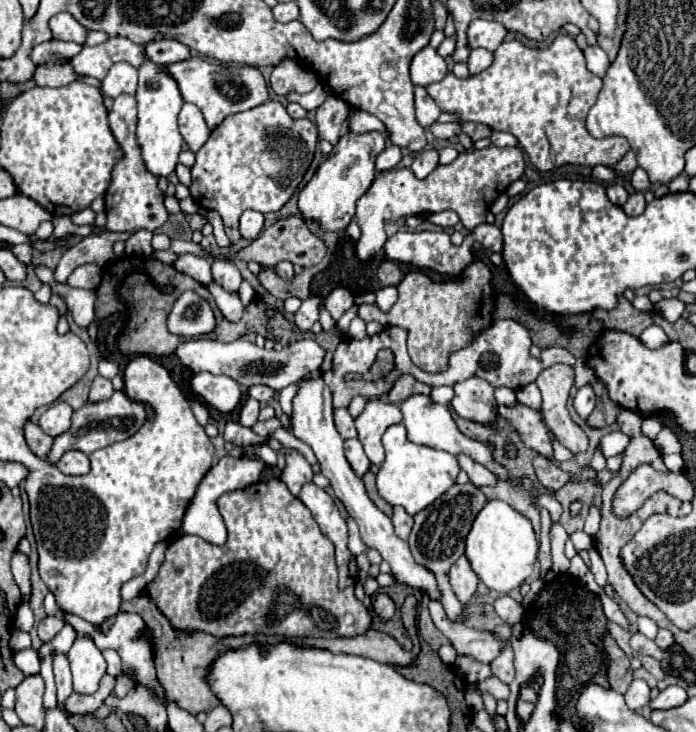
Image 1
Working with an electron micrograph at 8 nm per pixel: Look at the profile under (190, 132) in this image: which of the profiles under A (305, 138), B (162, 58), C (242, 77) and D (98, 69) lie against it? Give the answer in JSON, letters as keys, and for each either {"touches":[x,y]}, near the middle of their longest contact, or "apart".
{"A":{"touches":[206,142]},"B":"apart","C":{"touches":[201,111]},"D":"apart"}

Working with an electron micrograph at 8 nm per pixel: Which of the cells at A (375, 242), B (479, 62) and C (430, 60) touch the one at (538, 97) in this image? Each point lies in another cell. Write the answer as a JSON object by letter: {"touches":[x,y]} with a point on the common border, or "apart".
{"A":{"touches":[523,151]},"B":{"touches":[485,68]},"C":{"touches":[437,80]}}

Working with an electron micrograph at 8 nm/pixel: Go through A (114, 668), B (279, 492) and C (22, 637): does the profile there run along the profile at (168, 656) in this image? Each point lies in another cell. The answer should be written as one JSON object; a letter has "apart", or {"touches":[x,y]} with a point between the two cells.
{"A":"apart","B":{"touches":[206,631]},"C":"apart"}

